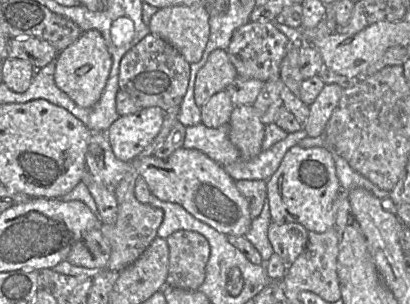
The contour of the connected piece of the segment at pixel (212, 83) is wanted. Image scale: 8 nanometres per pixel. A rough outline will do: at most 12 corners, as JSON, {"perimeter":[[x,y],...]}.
{"perimeter":[[223,49],[197,73],[194,100],[201,107],[237,78]]}

